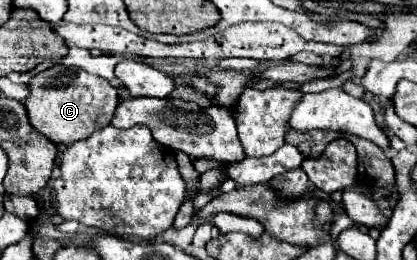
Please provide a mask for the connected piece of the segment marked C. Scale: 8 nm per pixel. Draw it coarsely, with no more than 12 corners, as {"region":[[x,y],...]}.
{"region":[[54,64],[24,100],[36,132],[72,144],[110,124],[118,90]]}

